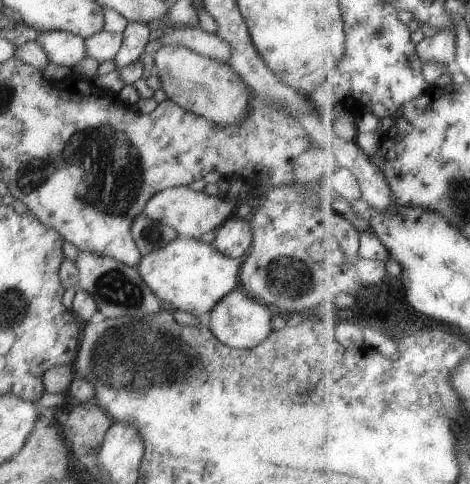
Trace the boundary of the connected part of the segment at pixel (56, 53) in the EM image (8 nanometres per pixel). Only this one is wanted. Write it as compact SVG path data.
M42 31L37 35L37 42L46 52L46 57L56 65L69 67L71 70L86 57L86 44L82 36L66 31Z

